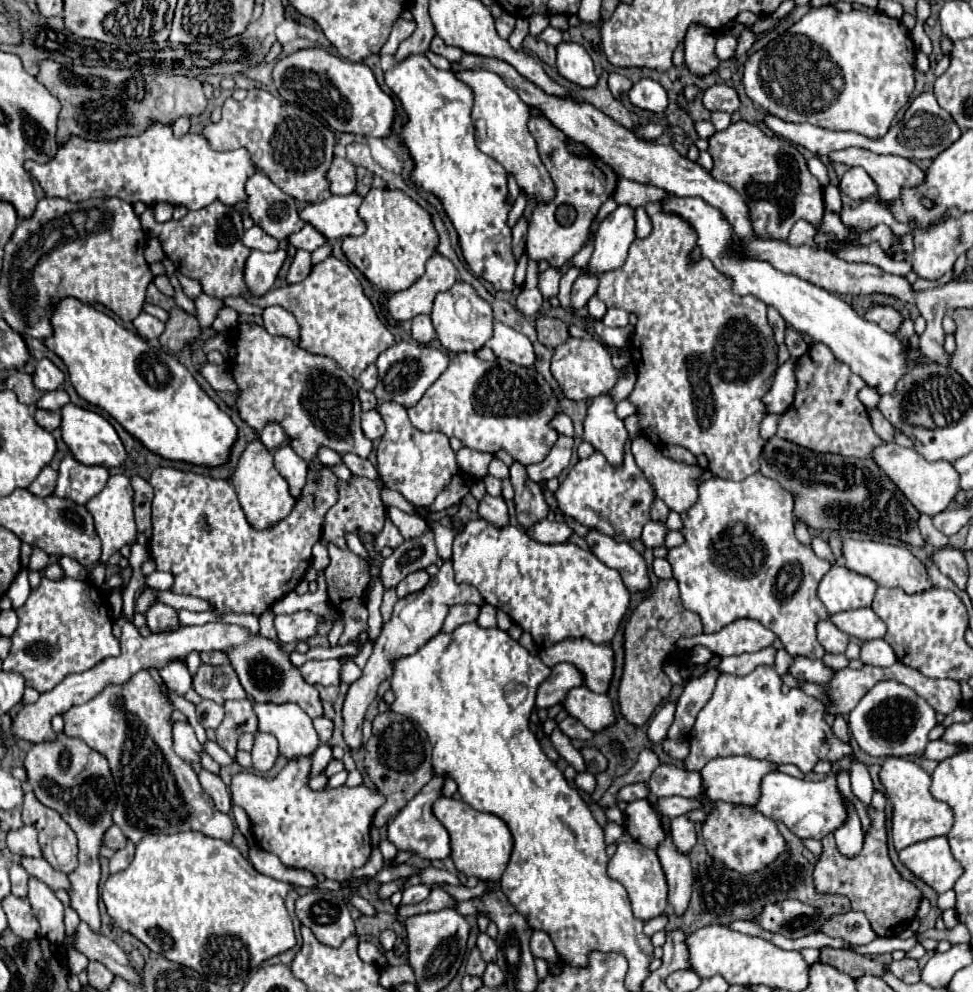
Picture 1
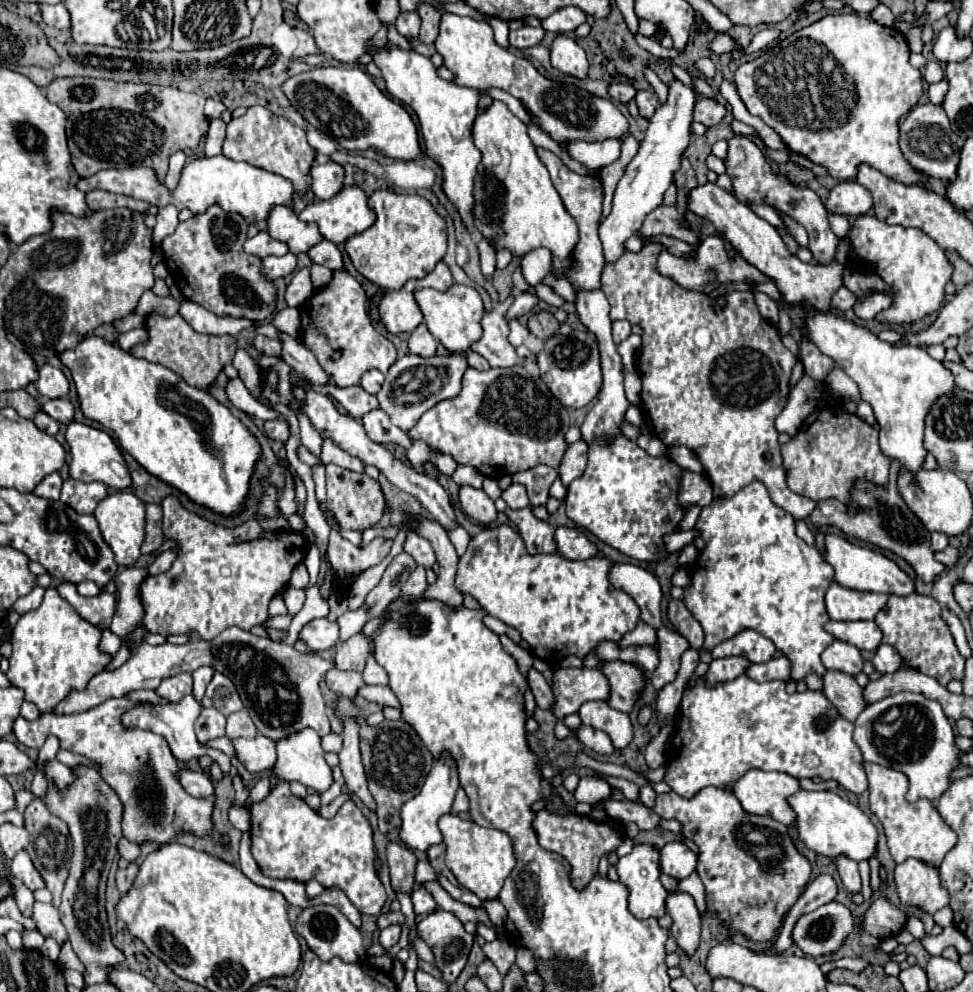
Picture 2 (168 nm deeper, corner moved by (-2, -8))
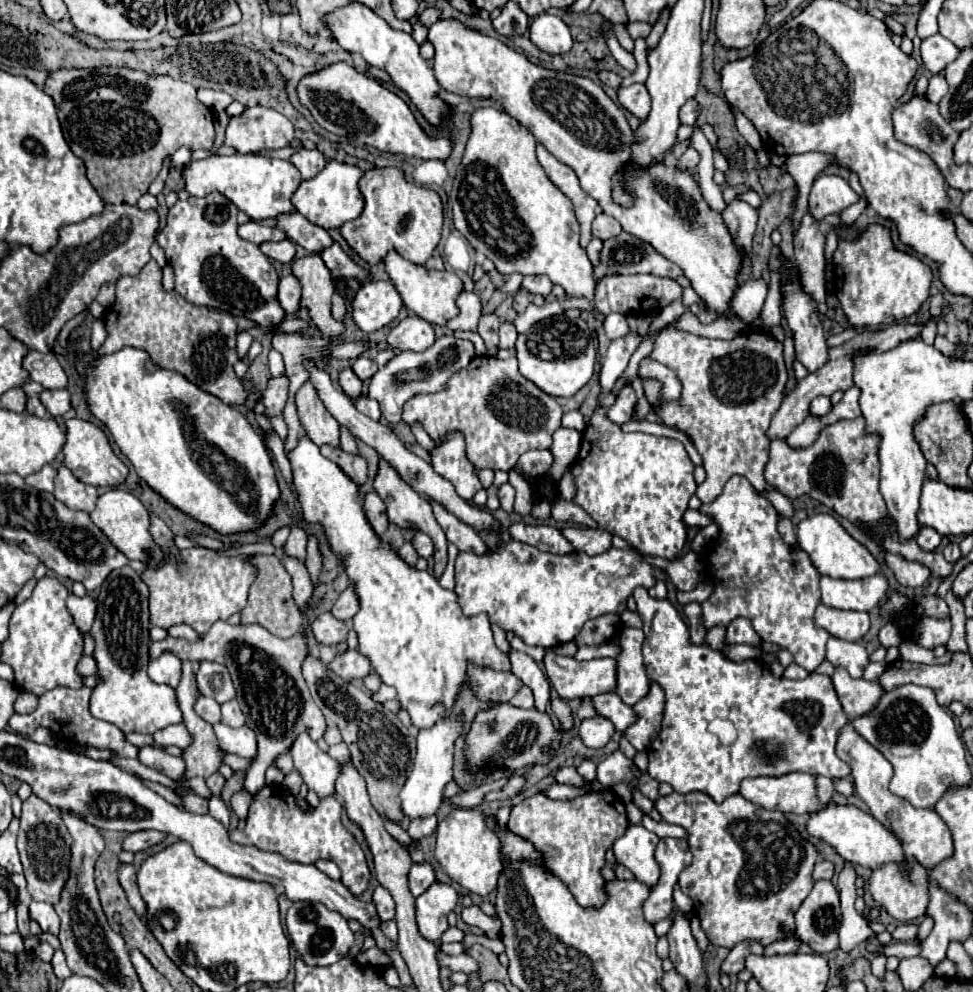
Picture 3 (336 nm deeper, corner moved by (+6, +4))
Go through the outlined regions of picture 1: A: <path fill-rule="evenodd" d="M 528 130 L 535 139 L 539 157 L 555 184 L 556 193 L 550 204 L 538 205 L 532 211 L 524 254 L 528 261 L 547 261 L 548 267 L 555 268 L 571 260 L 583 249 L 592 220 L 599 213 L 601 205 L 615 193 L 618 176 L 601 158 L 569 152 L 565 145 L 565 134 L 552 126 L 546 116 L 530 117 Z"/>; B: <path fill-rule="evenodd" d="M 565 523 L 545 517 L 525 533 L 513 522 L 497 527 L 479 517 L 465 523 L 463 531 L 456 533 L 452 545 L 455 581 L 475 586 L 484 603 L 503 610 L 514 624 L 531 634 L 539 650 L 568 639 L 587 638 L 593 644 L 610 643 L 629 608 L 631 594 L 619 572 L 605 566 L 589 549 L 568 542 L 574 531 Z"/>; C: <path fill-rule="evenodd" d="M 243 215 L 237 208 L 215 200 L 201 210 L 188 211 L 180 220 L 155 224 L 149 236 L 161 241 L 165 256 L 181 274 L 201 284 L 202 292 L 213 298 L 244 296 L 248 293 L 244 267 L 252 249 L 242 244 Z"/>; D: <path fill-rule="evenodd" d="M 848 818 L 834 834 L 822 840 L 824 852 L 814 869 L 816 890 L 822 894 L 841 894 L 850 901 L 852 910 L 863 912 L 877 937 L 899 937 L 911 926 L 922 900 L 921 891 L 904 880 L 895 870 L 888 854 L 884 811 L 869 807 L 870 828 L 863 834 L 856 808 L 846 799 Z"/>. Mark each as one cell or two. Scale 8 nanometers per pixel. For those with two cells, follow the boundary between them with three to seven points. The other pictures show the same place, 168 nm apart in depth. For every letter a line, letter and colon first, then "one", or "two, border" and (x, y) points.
A: one
B: two, border (527, 535), (543, 543), (567, 542)
C: one
D: two, border (834, 834), (836, 849), (847, 857), (852, 857), (859, 852), (864, 835)

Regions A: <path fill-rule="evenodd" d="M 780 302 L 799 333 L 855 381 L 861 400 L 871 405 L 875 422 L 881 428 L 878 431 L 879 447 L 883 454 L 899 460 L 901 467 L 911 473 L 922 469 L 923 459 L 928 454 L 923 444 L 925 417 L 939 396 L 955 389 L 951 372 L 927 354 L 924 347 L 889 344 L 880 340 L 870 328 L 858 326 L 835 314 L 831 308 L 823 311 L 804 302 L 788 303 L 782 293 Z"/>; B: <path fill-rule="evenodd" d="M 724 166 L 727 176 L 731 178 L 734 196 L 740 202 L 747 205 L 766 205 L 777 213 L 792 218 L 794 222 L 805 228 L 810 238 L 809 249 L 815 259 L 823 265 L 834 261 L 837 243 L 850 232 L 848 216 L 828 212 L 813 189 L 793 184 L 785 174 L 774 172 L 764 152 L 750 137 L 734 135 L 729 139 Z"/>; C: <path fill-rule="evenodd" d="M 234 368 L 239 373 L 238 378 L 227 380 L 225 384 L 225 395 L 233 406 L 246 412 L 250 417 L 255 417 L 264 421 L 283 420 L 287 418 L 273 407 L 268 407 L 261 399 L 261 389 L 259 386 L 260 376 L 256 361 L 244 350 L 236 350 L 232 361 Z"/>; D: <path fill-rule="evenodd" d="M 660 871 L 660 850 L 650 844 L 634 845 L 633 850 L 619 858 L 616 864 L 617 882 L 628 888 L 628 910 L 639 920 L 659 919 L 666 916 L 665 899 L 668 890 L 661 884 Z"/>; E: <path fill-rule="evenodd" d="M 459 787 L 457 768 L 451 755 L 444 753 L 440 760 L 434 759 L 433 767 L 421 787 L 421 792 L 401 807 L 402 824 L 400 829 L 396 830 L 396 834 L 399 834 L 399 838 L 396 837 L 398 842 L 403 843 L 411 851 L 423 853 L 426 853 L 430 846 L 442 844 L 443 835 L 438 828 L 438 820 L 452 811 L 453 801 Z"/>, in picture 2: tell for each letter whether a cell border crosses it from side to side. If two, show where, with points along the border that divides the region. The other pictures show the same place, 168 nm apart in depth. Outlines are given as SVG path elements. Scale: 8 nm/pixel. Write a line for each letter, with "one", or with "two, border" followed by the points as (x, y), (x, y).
A: one
B: two, border (828, 212), (827, 220), (830, 229), (840, 238)
C: two, border (238, 376), (246, 388), (257, 399), (264, 402)
D: one
E: one

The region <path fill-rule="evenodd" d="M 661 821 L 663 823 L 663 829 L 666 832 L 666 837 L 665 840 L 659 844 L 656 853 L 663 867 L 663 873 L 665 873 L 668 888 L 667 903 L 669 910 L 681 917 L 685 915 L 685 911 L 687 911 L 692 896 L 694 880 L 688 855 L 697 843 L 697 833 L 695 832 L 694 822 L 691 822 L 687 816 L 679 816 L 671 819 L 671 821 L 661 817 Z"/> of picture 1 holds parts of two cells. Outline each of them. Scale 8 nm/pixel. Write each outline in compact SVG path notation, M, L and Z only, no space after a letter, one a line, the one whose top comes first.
M684 815L671 819L669 822L669 834L675 849L684 855L689 855L697 843L695 824Z
M662 818L663 829L666 837L659 844L656 851L659 862L663 867L667 882L667 903L669 910L681 917L685 915L689 906L693 890L693 873L688 855L679 853L669 834L669 822L667 818Z

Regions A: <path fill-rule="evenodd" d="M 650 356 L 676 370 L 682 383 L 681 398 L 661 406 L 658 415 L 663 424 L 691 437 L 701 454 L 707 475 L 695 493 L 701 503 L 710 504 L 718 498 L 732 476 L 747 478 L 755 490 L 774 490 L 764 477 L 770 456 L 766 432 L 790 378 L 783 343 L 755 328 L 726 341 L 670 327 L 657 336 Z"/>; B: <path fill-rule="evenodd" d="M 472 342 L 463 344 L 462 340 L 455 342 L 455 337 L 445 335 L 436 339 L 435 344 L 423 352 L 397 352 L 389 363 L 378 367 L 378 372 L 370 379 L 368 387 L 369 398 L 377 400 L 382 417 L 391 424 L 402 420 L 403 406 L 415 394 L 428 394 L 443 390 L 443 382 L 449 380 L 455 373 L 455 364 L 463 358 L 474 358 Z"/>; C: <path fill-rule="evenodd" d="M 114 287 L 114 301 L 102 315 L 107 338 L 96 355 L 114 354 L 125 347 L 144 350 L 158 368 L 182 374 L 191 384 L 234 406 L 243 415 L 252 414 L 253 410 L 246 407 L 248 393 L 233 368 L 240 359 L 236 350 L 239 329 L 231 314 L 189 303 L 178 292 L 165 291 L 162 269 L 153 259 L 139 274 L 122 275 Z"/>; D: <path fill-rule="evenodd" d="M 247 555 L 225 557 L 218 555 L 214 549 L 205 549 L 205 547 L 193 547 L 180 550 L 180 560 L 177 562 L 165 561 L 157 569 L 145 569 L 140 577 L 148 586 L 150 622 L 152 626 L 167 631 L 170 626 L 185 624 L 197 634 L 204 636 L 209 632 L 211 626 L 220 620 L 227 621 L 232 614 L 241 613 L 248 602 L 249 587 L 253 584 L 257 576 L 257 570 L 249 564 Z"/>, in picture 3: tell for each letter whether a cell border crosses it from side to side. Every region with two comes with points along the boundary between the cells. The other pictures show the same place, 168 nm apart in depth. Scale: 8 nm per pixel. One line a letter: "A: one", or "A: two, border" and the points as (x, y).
A: one
B: one
C: one
D: one

